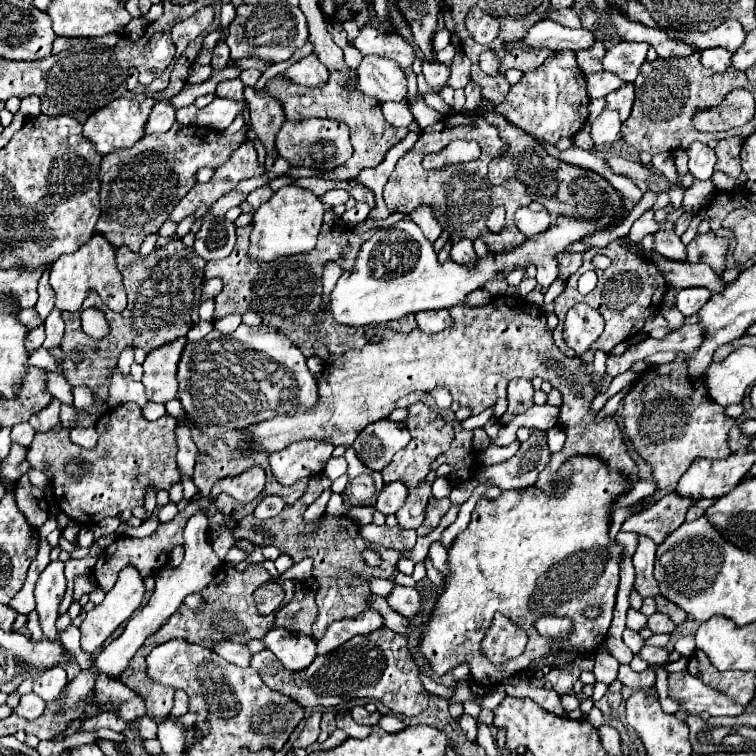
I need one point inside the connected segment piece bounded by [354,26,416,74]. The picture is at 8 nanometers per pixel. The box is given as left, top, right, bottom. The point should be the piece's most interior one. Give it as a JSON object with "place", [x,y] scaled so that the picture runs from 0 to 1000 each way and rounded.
{"place":[520,61]}

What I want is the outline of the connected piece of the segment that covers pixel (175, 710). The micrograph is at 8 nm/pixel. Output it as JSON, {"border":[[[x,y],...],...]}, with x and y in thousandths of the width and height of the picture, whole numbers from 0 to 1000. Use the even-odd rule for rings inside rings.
{"border":[[[233,913],[233,921],[230,921],[230,934],[225,939],[225,947],[233,950],[233,947],[241,947],[249,942],[249,921],[243,913]]]}

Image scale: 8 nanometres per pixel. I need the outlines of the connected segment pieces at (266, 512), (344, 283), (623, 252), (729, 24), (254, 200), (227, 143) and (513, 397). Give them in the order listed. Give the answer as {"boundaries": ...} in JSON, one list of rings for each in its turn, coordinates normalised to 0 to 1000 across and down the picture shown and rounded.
{"boundaries":[[[[354,653],[354,656],[347,656],[347,661],[341,664],[341,669],[339,669],[339,675],[333,680],[339,685],[344,685],[344,688],[354,688],[354,685],[368,683],[376,669],[378,669],[378,664],[370,656]]],[[[741,286],[730,294],[730,299],[714,310],[714,312],[706,312],[706,315],[698,315],[690,325],[680,328],[677,333],[664,333],[664,336],[653,336],[648,333],[643,341],[632,341],[630,347],[630,354],[627,357],[619,357],[616,352],[608,352],[608,349],[601,349],[598,344],[582,349],[577,344],[577,333],[571,328],[571,323],[563,317],[563,315],[556,315],[553,307],[556,302],[548,296],[548,294],[524,294],[513,302],[500,302],[489,317],[484,317],[476,331],[474,331],[474,339],[471,339],[471,347],[468,347],[468,354],[460,365],[460,360],[455,360],[444,376],[444,381],[439,384],[437,389],[437,402],[434,402],[434,413],[442,418],[442,423],[447,429],[458,429],[458,431],[487,431],[487,429],[511,429],[511,426],[519,426],[519,423],[529,423],[540,415],[550,415],[556,410],[579,410],[579,407],[598,407],[603,402],[608,402],[614,397],[614,392],[630,381],[635,381],[643,370],[648,370],[653,365],[653,360],[667,360],[667,362],[675,362],[683,352],[688,354],[696,354],[701,347],[712,354],[712,362],[709,362],[709,370],[717,381],[725,381],[735,365],[738,365],[738,354],[735,354],[735,344],[733,339],[738,333],[746,333],[751,323],[767,317],[770,312],[780,310],[780,307],[788,307],[788,304],[799,304],[807,299],[807,288],[810,286],[794,286],[788,291],[762,291],[762,288],[749,288],[749,286]]],[[[807,320],[807,323],[799,325],[799,328],[780,328],[778,333],[780,333],[780,336],[791,336],[791,333],[794,333],[794,336],[802,336],[802,339],[810,344],[810,349],[807,349],[807,354],[802,354],[802,357],[791,357],[791,368],[794,368],[794,370],[791,370],[791,378],[788,378],[778,392],[770,392],[770,389],[765,386],[765,381],[762,381],[765,362],[757,362],[757,365],[749,370],[749,381],[746,381],[746,386],[733,397],[733,415],[738,418],[741,429],[738,429],[738,434],[735,434],[730,442],[733,442],[733,452],[735,452],[735,458],[738,458],[749,471],[759,471],[759,463],[757,463],[757,460],[743,460],[743,426],[746,426],[749,413],[751,413],[762,399],[775,399],[778,405],[788,407],[788,410],[799,418],[799,423],[802,423],[802,437],[799,437],[799,442],[791,447],[791,452],[787,452],[779,463],[772,466],[772,468],[779,468],[782,467],[782,462],[786,462],[786,458],[790,458],[791,463],[807,466],[815,455],[825,452],[833,442],[844,442],[844,439],[849,437],[854,421],[857,421],[860,415],[865,415],[865,413],[873,407],[873,402],[876,402],[876,397],[878,397],[878,389],[881,389],[881,370],[878,370],[878,365],[868,357],[868,352],[865,352],[860,344],[852,344],[849,339],[836,336],[836,333],[828,331],[820,320]]],[[[960,26],[958,32],[952,32],[950,37],[937,40],[937,42],[915,42],[915,45],[892,42],[892,40],[881,40],[881,42],[886,48],[897,48],[897,50],[902,50],[907,56],[921,58],[926,66],[955,61],[955,63],[960,63],[966,69],[974,69],[976,63],[984,61],[984,50],[987,50],[984,37],[979,37],[979,32],[974,26]]],[[[347,246],[347,249],[341,249],[341,251],[336,251],[336,254],[331,254],[328,257],[328,270],[333,272],[333,280],[331,283],[339,283],[339,278],[354,265],[360,259],[360,251],[357,251],[357,246]]],[[[235,161],[220,177],[201,177],[183,185],[175,196],[153,198],[135,206],[132,220],[132,272],[135,283],[127,296],[127,307],[140,312],[151,325],[169,325],[175,333],[185,331],[193,312],[212,304],[222,291],[230,272],[259,243],[257,230],[262,222],[288,222],[307,201],[328,183],[328,167],[307,180],[265,177],[257,169],[246,169]]],[[[693,500],[676,503],[671,513],[672,540],[667,545],[667,550],[661,553],[661,561],[672,561],[672,558],[677,558],[677,553],[683,553],[685,548],[704,540],[706,537],[704,524],[706,524],[706,513],[698,503],[693,503]]]]}

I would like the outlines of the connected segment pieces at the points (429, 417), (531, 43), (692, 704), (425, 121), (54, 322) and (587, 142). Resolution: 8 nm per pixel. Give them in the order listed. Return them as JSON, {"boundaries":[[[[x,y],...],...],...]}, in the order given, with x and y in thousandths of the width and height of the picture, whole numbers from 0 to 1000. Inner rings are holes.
{"boundaries":[[[[558,532],[540,537],[537,563],[540,563],[540,569],[542,569],[542,574],[545,574],[545,582],[542,582],[542,587],[540,587],[540,593],[537,593],[537,601],[521,601],[519,611],[516,611],[516,614],[511,616],[511,622],[505,624],[505,632],[508,632],[508,638],[532,635],[534,640],[540,640],[540,644],[548,646],[561,638],[563,627],[569,623],[569,611],[571,611],[579,601],[585,601],[585,598],[590,598],[590,595],[595,593],[595,585],[598,585],[598,579],[601,579],[601,569],[598,569],[598,563],[595,563],[577,542],[566,540],[566,537],[558,534]]],[[[714,26],[696,42],[690,53],[667,58],[667,63],[672,69],[680,63],[728,63],[733,69],[741,69],[741,66],[778,63],[783,53],[786,53],[786,45],[780,40],[772,40],[772,37],[757,40],[757,37],[746,37],[733,26]]],[[[907,886],[884,894],[884,918],[899,931],[899,942],[923,947],[937,942],[939,947],[979,947],[984,934],[968,931],[958,918],[931,907],[929,899],[913,894]]],[[[553,124],[553,130],[550,130],[550,135],[542,135],[542,146],[545,146],[545,151],[548,151],[548,159],[550,159],[550,164],[561,172],[563,167],[571,167],[571,164],[577,164],[582,156],[585,156],[585,151],[579,148],[579,146],[574,146],[574,143],[566,143],[563,138],[561,138],[561,132],[558,132],[558,124]]],[[[71,407],[63,421],[58,423],[58,431],[61,431],[61,450],[58,450],[58,460],[71,460],[71,458],[79,458],[79,450],[82,450],[82,421],[79,421],[79,410]]],[[[772,164],[772,169],[759,180],[759,188],[762,188],[762,193],[767,193],[767,196],[772,196],[772,198],[780,198],[780,196],[786,193],[786,188],[783,188],[783,183],[780,183],[780,169],[778,169],[778,164]]]]}

